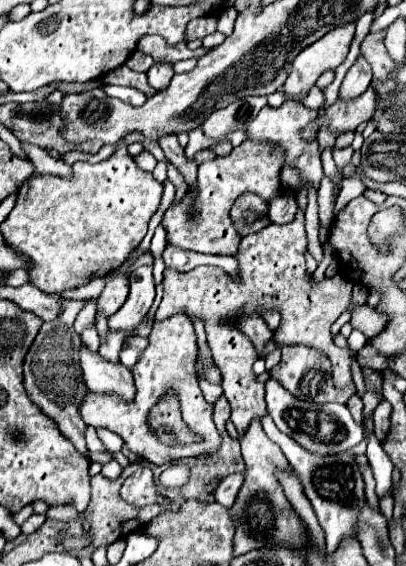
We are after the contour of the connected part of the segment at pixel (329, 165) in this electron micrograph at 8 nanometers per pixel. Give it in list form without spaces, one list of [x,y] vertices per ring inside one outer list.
[[[327,147],[323,149],[321,153],[321,159],[323,159],[323,169],[325,169],[325,175],[331,177],[339,187],[341,187],[341,175],[337,173],[337,167],[335,167],[335,161],[333,161],[333,147]]]

